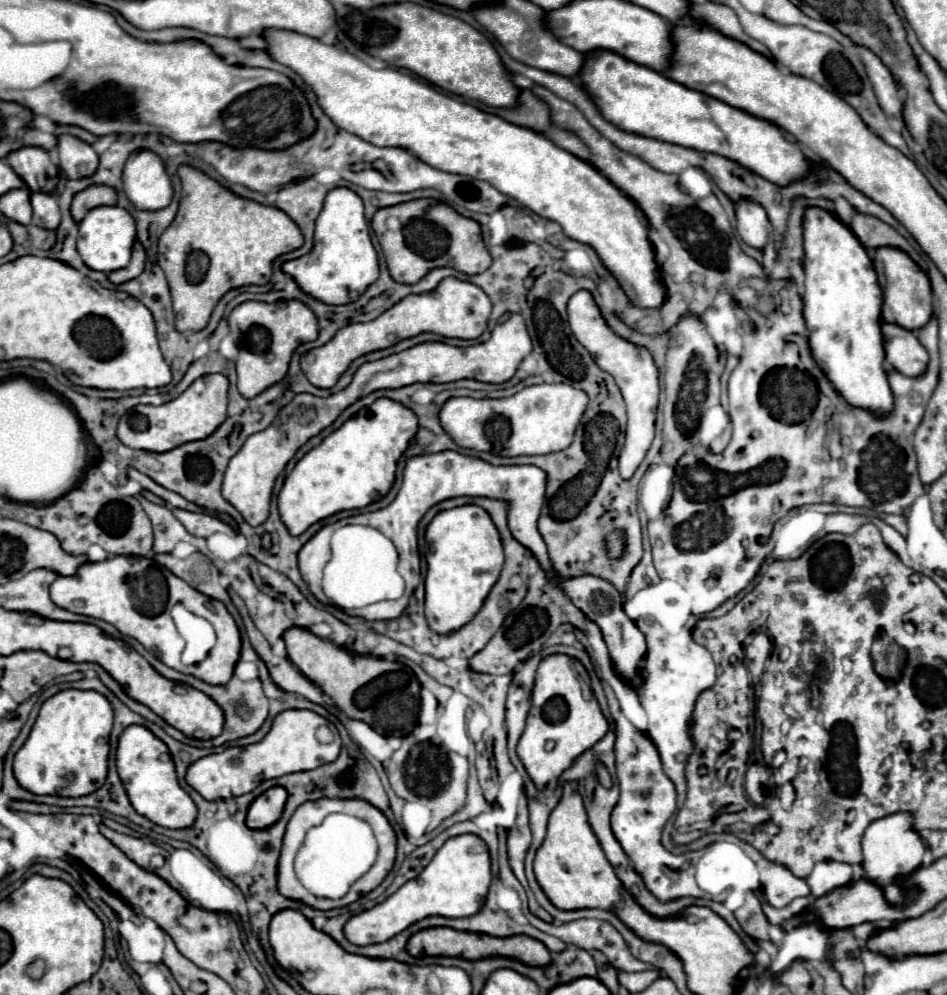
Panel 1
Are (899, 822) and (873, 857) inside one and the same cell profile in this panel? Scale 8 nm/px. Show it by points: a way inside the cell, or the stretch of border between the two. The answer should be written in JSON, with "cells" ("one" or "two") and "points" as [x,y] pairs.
{"cells":"one","points":[[881,839]]}

